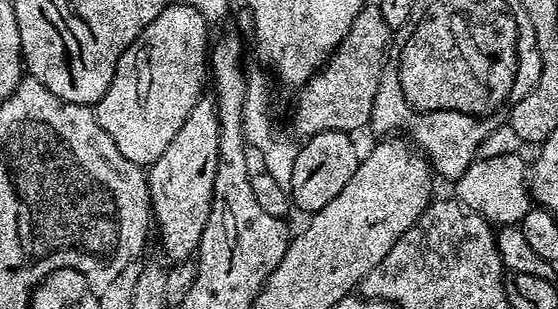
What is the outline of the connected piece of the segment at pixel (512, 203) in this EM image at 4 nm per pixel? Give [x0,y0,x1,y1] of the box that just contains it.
[454,155,533,225]

